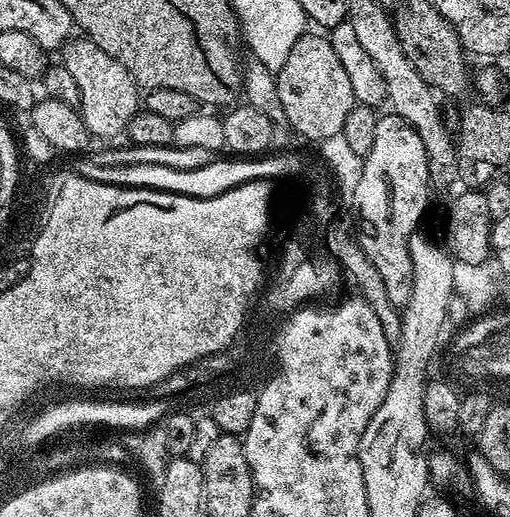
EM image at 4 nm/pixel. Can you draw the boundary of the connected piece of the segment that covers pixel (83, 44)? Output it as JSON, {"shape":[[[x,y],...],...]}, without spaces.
{"shape":[[[84,37],[70,38],[60,48],[59,59],[67,73],[75,77],[79,110],[90,136],[113,139],[120,131],[122,134],[128,128],[131,117],[139,110],[139,88],[131,73],[127,73],[127,69],[123,69],[123,65],[119,65],[111,53],[103,53],[95,41]]]}

